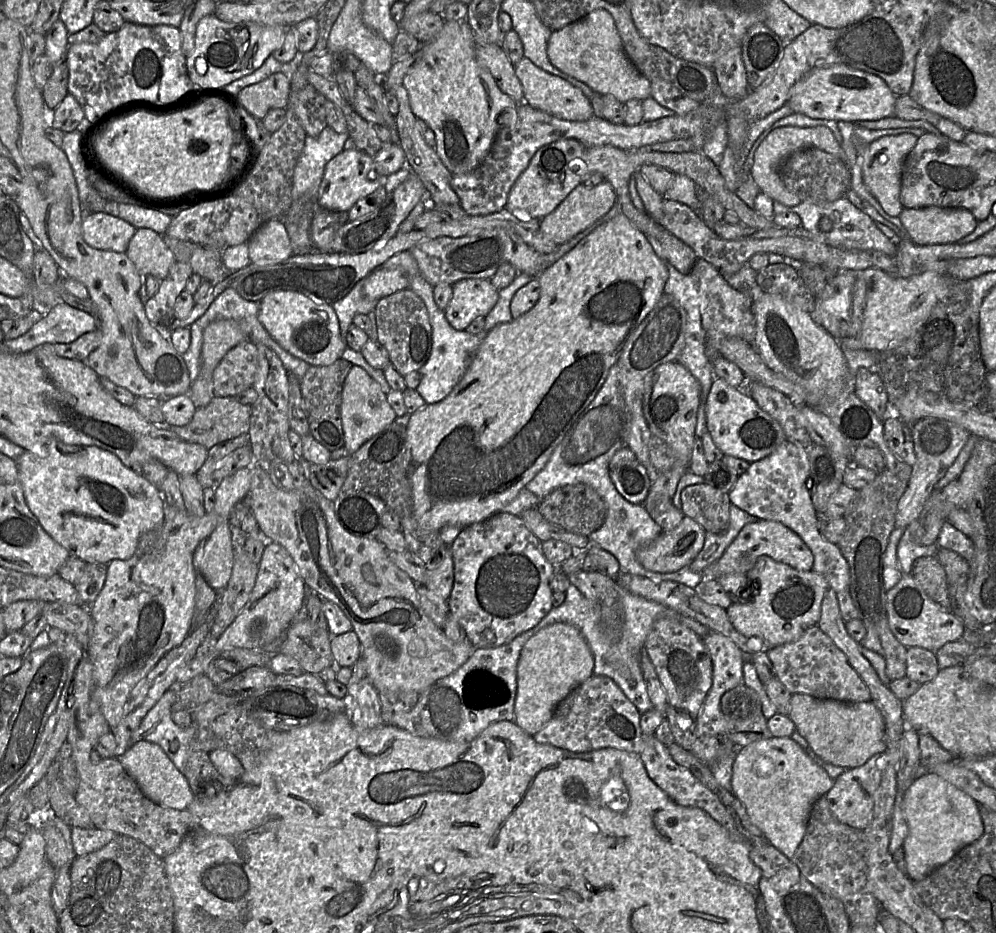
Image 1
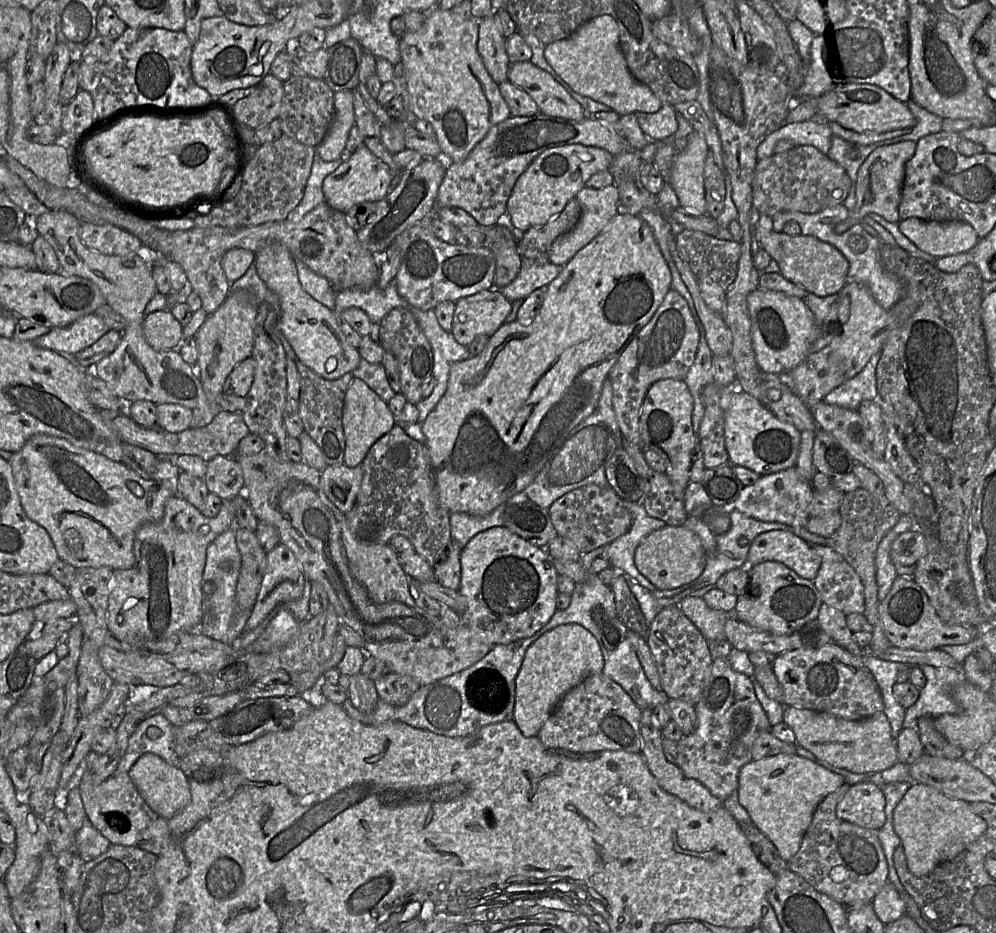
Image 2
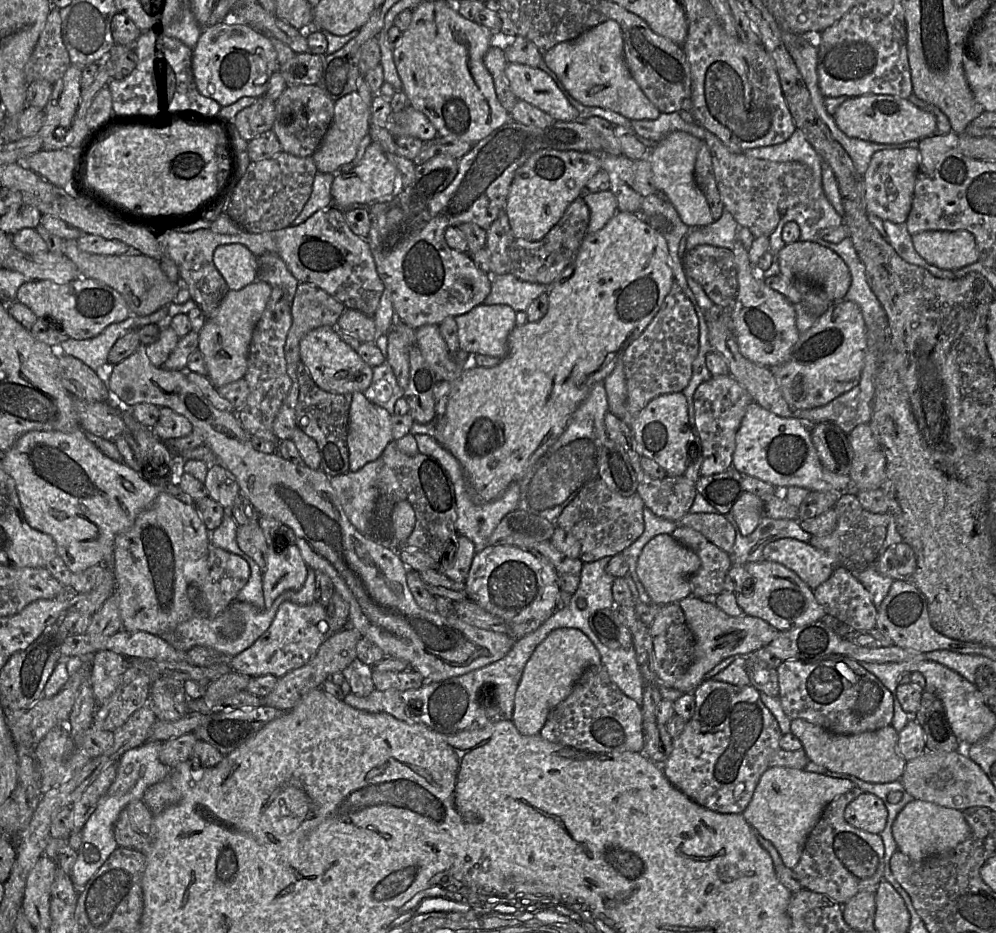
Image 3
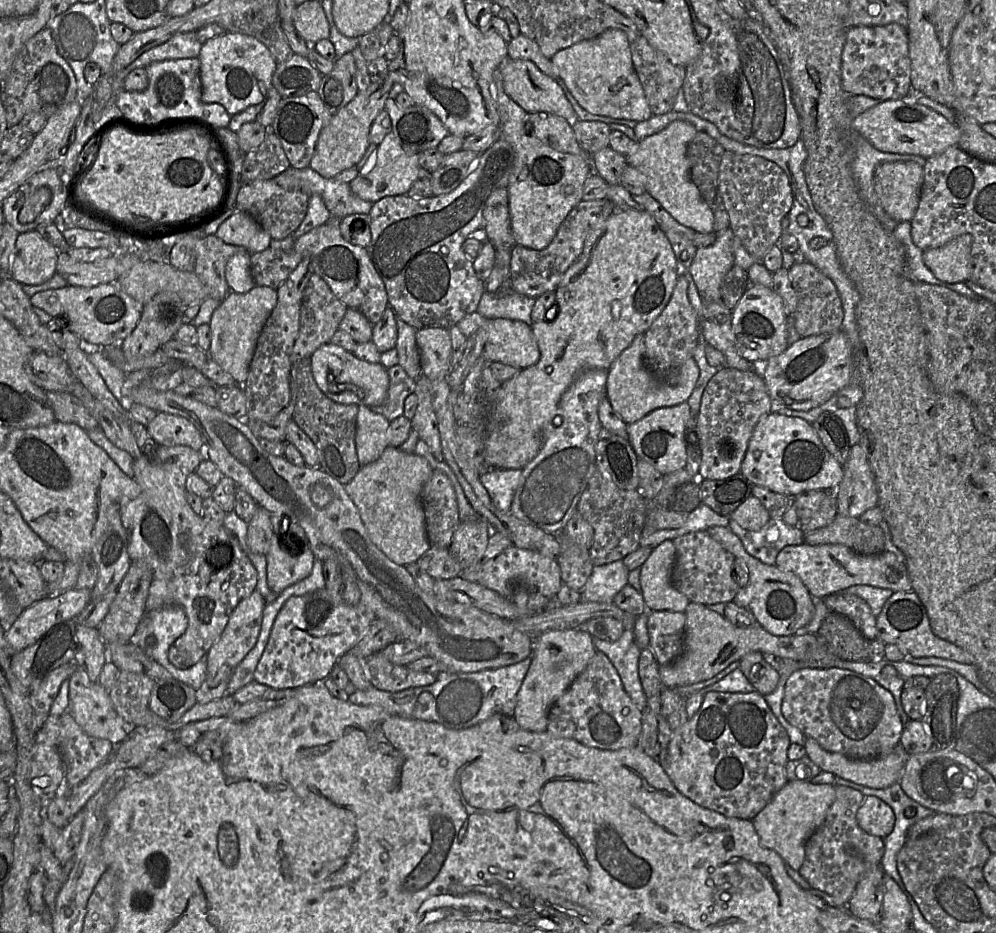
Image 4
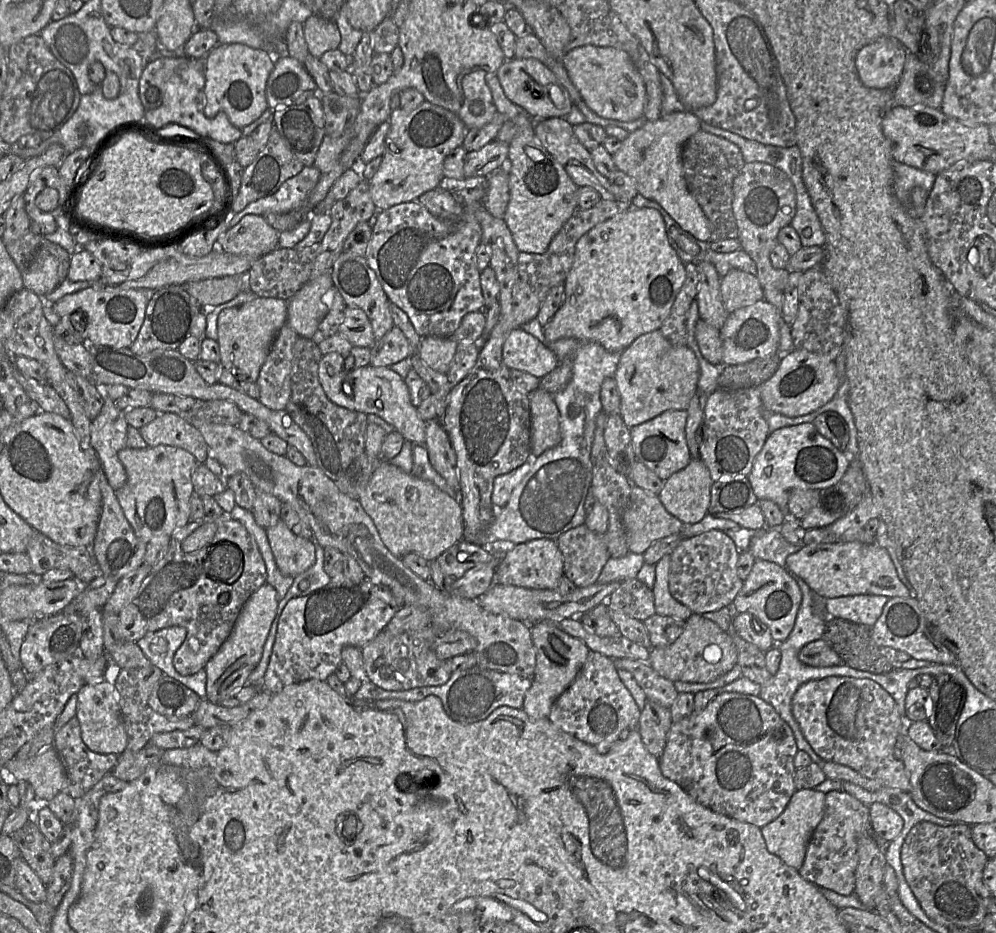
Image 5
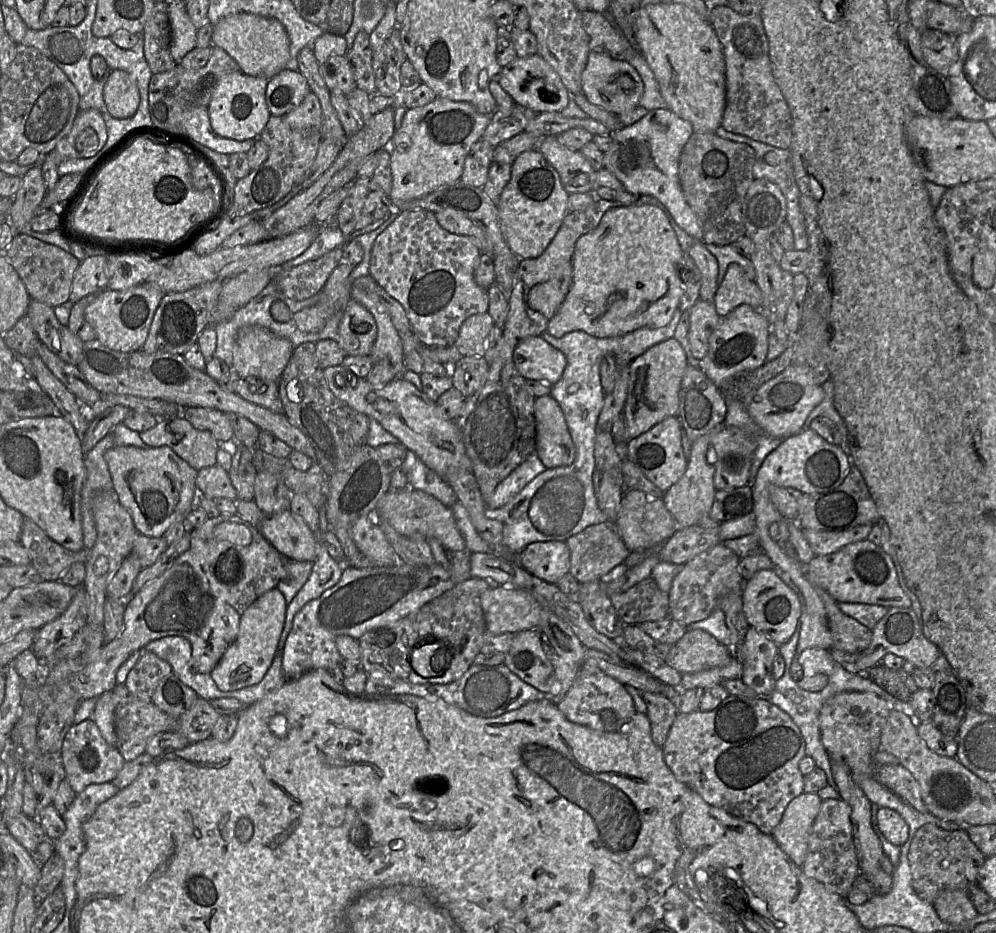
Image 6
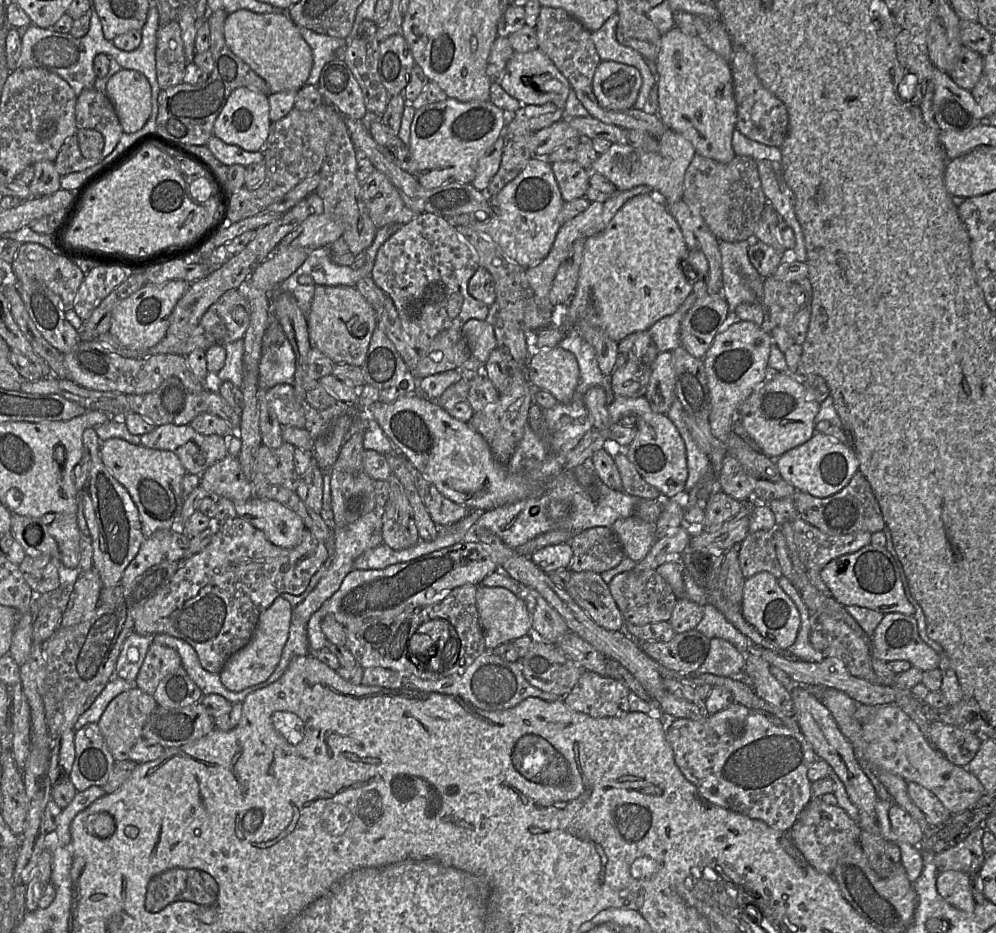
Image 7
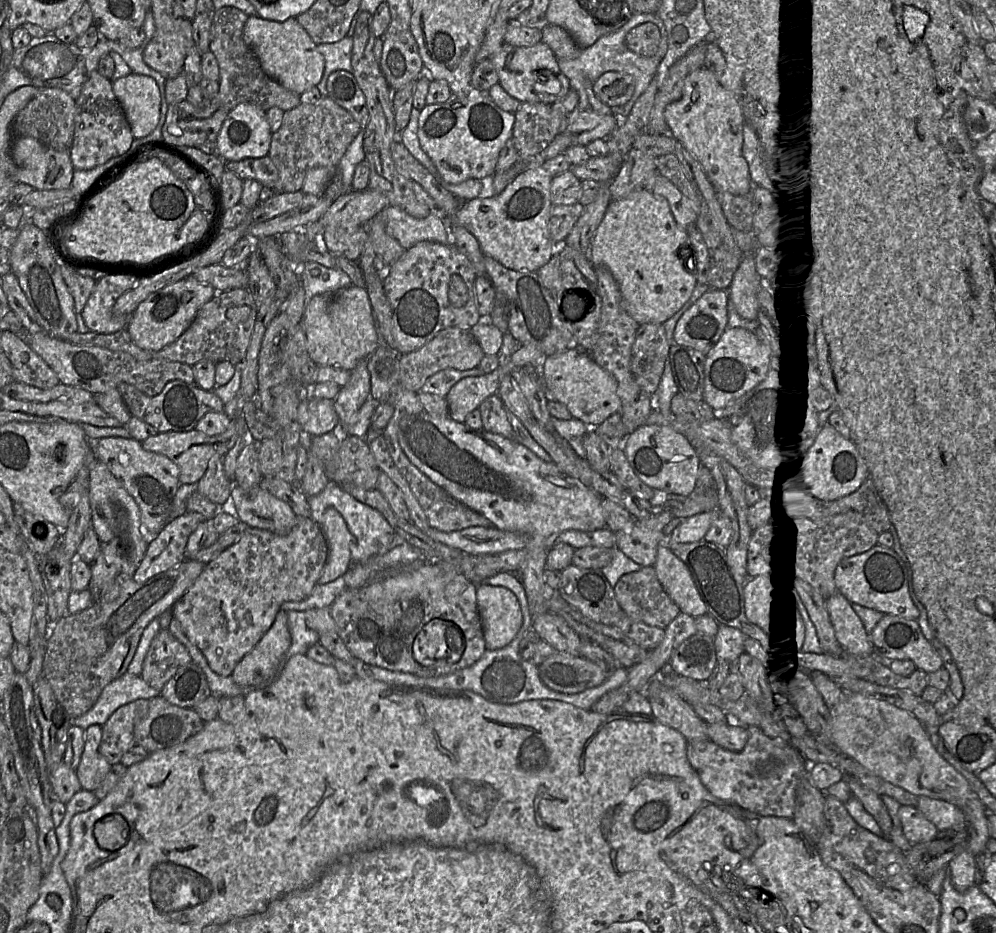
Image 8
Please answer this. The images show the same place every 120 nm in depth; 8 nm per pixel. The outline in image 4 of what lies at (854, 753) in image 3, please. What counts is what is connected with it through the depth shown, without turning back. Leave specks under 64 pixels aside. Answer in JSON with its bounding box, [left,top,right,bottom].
[804,737,907,789]

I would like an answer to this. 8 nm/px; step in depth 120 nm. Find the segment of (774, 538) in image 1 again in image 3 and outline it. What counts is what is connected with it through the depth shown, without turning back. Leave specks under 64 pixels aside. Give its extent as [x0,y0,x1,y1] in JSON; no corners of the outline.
[763,538,840,590]

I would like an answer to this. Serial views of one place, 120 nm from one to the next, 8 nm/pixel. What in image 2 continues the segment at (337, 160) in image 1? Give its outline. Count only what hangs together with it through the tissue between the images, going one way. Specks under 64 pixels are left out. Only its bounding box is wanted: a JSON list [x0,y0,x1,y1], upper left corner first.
[323,144,392,213]

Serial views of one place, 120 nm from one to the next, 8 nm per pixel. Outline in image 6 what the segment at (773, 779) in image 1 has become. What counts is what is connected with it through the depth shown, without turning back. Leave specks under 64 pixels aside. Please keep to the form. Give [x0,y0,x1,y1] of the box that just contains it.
[770,792,822,867]

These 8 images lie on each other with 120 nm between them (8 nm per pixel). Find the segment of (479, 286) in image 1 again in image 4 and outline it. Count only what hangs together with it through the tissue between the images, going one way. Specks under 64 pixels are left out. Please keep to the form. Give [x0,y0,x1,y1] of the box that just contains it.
[458,311,540,369]

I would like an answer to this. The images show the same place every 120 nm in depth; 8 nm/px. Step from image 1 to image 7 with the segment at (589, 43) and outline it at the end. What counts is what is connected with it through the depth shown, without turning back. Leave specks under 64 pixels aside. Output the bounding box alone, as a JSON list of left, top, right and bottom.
[592,60,642,111]

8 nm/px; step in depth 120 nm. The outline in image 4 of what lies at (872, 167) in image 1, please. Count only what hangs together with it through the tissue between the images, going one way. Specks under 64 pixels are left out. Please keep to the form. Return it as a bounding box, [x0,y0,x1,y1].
[874,161,923,222]

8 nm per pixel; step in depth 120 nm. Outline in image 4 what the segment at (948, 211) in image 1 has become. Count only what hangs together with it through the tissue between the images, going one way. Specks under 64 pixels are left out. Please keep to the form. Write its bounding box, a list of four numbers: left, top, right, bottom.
[923,234,972,282]

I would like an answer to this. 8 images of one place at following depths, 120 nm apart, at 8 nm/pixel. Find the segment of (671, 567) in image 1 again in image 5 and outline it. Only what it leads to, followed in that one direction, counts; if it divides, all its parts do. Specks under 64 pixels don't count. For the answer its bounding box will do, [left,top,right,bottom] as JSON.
[651,555,692,621]

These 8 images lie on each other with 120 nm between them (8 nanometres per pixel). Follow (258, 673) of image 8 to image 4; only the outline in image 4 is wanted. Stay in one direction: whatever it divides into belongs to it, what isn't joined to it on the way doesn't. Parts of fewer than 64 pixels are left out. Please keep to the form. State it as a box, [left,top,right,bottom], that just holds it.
[196,589,266,704]

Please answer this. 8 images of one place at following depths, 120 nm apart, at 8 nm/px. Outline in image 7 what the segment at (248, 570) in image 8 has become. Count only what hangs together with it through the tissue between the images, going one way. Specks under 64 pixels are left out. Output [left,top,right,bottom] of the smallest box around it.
[133,516,328,673]

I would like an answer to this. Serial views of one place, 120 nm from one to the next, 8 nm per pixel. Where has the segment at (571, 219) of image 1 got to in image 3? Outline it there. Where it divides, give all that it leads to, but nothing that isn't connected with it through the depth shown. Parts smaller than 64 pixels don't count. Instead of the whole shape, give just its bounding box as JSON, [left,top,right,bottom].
[582,190,618,235]

